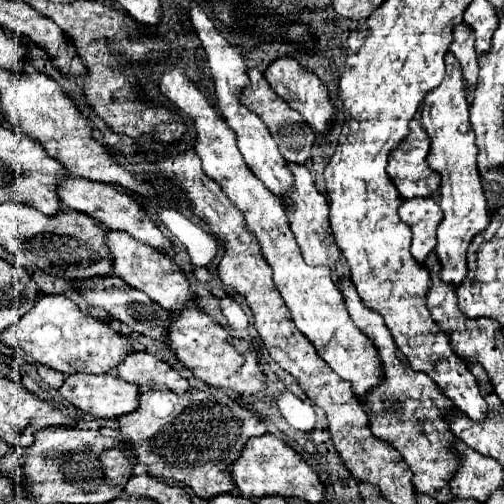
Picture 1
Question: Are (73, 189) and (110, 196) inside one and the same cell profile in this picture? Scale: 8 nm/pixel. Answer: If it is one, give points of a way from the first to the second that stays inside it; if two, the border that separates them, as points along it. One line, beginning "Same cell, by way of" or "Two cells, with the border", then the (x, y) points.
Same cell, by way of (92, 194)

